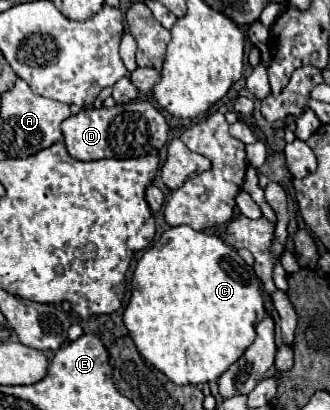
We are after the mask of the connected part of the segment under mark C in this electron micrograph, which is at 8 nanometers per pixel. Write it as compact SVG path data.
M178 225L144 251L132 279L132 297L124 311L124 325L138 353L176 385L214 383L236 363L256 339L256 323L264 317L262 285L254 269L220 237Z

